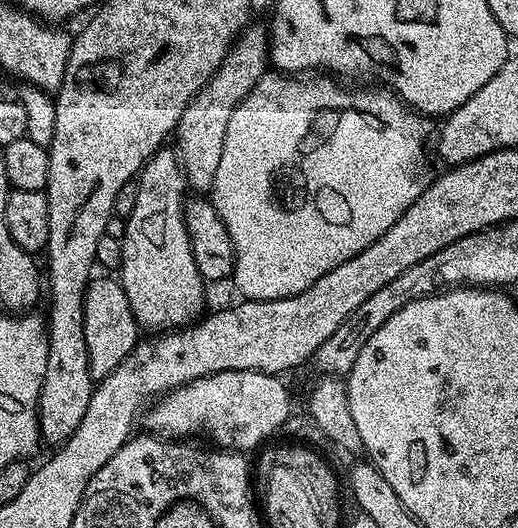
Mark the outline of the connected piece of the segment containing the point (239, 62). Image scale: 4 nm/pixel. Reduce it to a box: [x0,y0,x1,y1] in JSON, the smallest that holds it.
[175,26,270,188]

